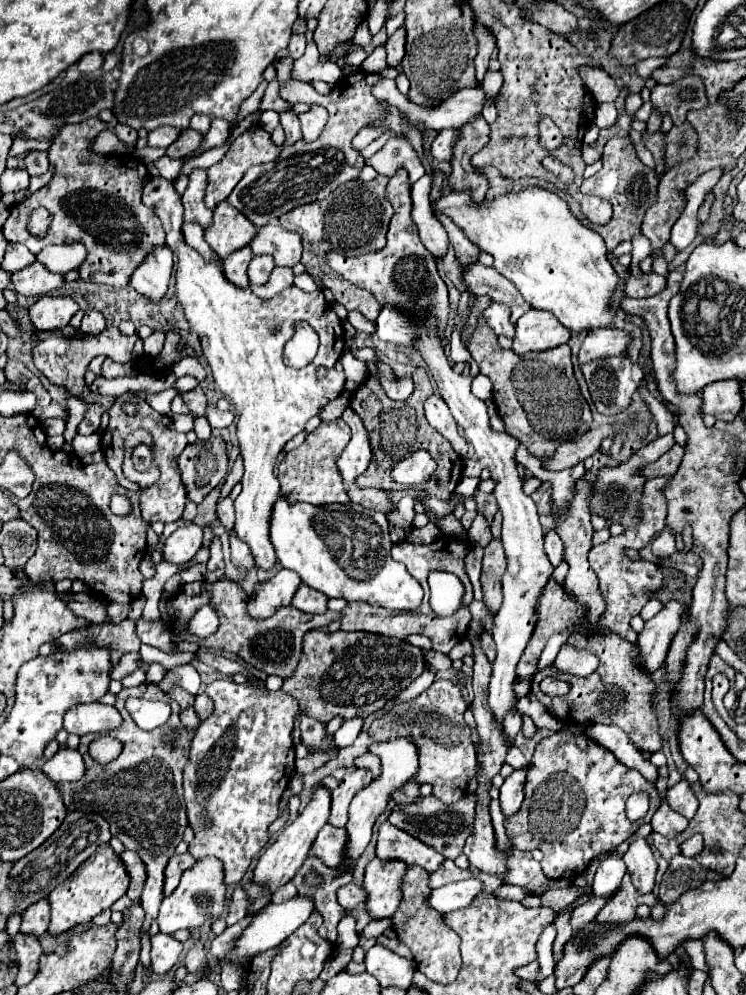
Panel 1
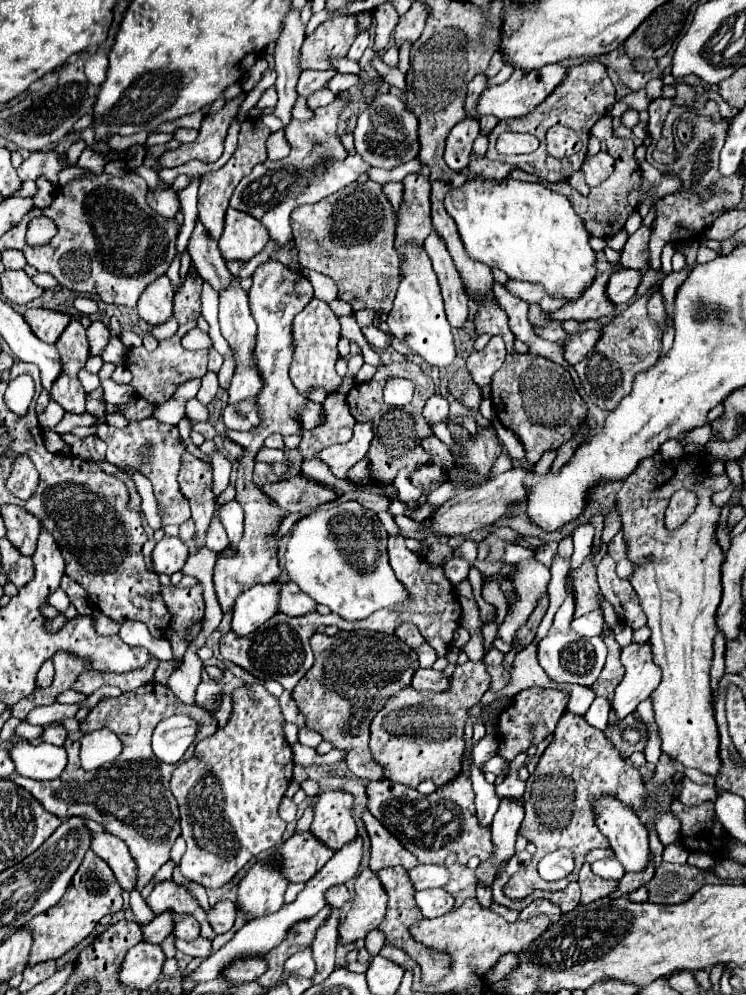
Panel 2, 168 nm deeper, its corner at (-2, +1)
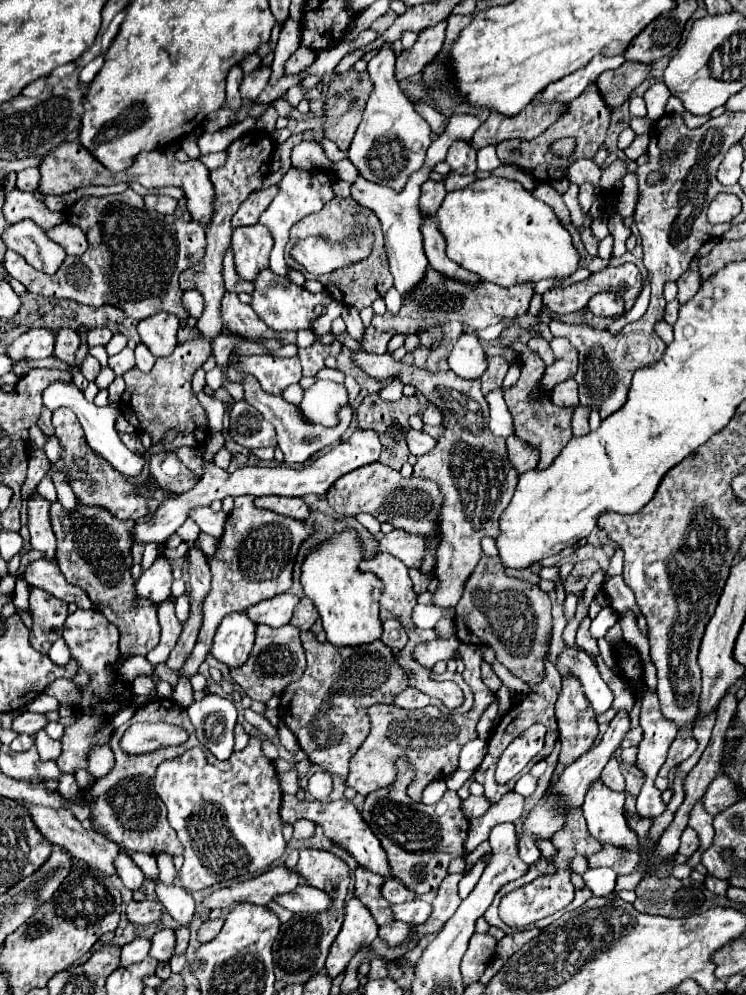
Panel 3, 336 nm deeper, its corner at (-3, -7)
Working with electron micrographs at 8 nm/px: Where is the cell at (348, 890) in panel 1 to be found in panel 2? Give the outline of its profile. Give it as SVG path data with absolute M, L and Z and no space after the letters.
M338 884L336 888L330 888L330 892L326 892L326 902L334 908L342 908L348 900L350 900L350 892L344 884Z

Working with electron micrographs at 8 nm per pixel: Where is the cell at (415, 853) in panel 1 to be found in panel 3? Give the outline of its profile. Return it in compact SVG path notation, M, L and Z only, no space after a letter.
M283 794L283 802L281 802L281 820L285 824L295 824L297 820L301 818L307 818L311 820L313 824L319 824L323 828L323 834L333 842L337 844L339 848L347 850L355 860L357 864L361 864L363 868L375 872L375 874L381 874L387 878L387 854L383 852L379 840L373 836L371 828L367 828L363 816L359 814L359 810L349 802L349 800L339 800L339 802L319 802L319 800L313 800L313 802L307 802L307 800L297 800L297 796L293 794Z

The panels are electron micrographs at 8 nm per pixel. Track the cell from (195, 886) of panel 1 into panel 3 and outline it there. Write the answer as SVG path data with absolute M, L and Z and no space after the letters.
M137 938L137 940L133 940L131 944L127 944L127 946L121 950L119 968L127 968L127 966L131 966L131 964L141 962L141 960L147 956L147 948L151 948L149 938Z

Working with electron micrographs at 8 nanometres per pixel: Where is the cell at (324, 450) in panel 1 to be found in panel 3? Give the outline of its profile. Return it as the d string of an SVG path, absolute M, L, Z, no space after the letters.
M267 496L267 498L255 498L253 502L257 508L271 510L275 514L291 516L295 520L305 520L309 516L309 506L303 502L303 498L281 498L281 496Z

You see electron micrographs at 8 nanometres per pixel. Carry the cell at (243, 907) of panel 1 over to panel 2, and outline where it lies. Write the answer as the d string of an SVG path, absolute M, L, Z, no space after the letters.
M218 900L218 904L208 914L214 934L228 932L234 926L234 918L236 918L236 904L232 900Z

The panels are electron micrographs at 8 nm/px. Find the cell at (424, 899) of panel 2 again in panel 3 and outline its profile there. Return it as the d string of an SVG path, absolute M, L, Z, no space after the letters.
M417 898L411 902L391 906L391 914L393 914L393 920L405 922L405 924L423 924L423 920L427 920L427 916L431 914L431 904Z

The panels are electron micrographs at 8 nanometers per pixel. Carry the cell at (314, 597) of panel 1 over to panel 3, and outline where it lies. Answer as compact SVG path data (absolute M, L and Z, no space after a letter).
M285 592L275 598L263 600L263 604L255 604L255 606L247 608L245 612L255 624L267 624L271 628L279 628L291 620L297 602L299 602L297 596Z

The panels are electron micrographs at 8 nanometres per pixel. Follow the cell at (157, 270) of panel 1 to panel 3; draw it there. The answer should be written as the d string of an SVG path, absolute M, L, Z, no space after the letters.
M161 312L159 316L151 316L139 322L137 326L141 342L149 348L149 352L155 358L169 356L175 350L177 330L179 330L179 320L175 316L167 316L165 312Z

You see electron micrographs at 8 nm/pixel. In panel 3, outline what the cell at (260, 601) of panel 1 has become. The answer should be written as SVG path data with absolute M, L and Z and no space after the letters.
M233 612L231 616L225 616L223 622L219 624L209 654L217 662L233 670L247 662L253 650L253 640L255 624L249 620L245 612Z

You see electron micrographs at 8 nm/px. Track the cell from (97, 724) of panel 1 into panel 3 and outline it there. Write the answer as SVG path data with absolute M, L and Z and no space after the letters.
M23 712L17 716L11 724L11 730L17 734L35 734L47 726L45 714L35 714L35 712Z

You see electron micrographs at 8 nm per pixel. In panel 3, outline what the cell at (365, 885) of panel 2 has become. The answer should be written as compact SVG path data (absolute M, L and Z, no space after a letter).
M355 898L347 900L341 932L335 938L329 958L325 962L327 976L329 978L339 976L347 968L349 960L357 954L357 950L371 944L371 940L375 940L377 930L379 930L379 926L375 924L375 920L367 912L367 908L363 908L363 904L359 904L359 900L355 900Z

